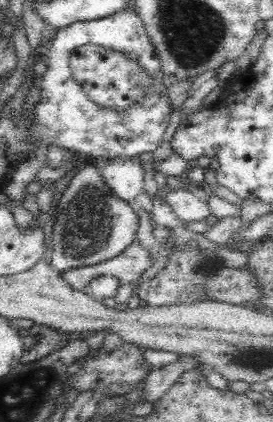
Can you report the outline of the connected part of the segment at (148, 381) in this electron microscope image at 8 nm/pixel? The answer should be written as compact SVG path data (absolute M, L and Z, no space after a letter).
M180 356L179 360L164 366L152 369L144 380L145 386L140 401L148 401L149 404L159 400L176 382L182 380L182 375L194 370L196 366L204 365L193 356Z

